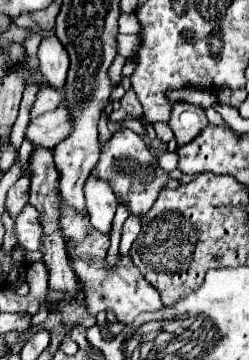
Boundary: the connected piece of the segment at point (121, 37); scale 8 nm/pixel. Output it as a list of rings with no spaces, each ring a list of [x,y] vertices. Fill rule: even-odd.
[[[118,34],[117,52],[126,58],[136,58],[136,50],[140,50],[140,38],[136,34]]]

